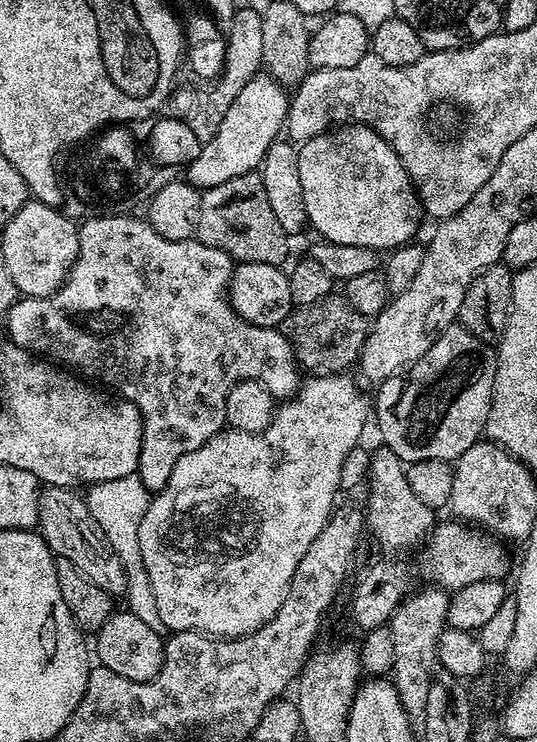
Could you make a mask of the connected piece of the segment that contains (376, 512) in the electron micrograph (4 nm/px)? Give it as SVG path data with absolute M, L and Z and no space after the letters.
M380 446L372 452L368 480L372 484L372 497L368 500L366 512L370 517L370 528L376 531L376 540L382 547L408 548L431 533L438 520L437 513L415 496L408 481L405 461L400 460L394 450Z

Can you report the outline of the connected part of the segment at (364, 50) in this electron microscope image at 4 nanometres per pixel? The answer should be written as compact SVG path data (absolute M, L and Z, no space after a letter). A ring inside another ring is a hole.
M337 11L327 17L322 30L310 36L308 62L312 68L354 66L362 62L362 58L371 52L371 55L382 58L386 66L402 68L414 66L414 62L418 62L418 58L422 58L425 51L422 38L418 38L418 30L414 30L414 26L410 26L410 22L406 22L401 16L392 16L388 21L383 22L382 26L370 32L362 24L361 19L350 13ZM368 38L372 38L372 48L368 48Z

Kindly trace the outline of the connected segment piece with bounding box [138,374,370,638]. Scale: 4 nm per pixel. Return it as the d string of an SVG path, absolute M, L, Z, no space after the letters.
M348 374L313 375L309 380L309 384L307 381L300 391L291 397L290 402L281 403L277 407L272 424L266 426L264 432L225 430L207 440L198 450L182 454L182 458L178 458L178 466L174 466L174 474L170 474L164 489L151 497L146 514L142 518L142 526L138 530L138 546L142 550L142 562L146 566L150 599L158 602L158 618L162 618L169 633L203 632L206 636L217 638L249 636L262 626L266 626L270 618L274 618L274 614L278 614L290 582L302 558L306 558L306 550L310 550L314 538L318 538L322 526L326 526L329 516L334 511L334 505L337 503L336 492L341 491L342 462L346 462L346 454L350 454L350 450L354 450L361 443L360 435L363 434L364 427L370 424L369 401L368 404L364 401L359 386L348 377Z

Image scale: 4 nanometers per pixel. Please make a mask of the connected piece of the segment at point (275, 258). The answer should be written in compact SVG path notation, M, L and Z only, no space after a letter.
M255 171L230 178L230 182L222 182L203 193L195 239L222 250L236 262L280 266L288 256L290 236L278 226L278 218L270 210L270 198L266 198L266 186L262 186L259 171Z

